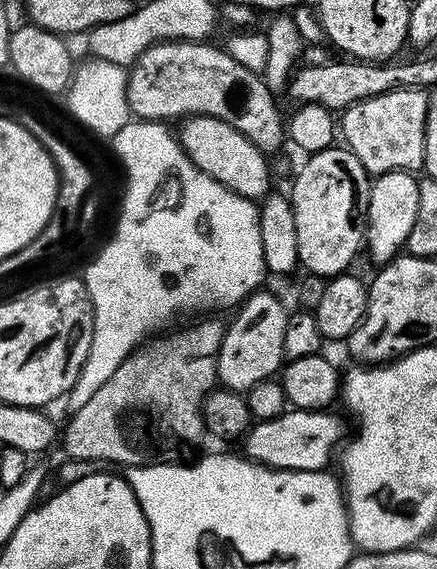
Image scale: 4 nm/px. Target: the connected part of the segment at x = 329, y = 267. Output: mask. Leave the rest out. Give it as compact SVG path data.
M344 145L313 151L300 167L292 183L290 200L297 229L299 266L309 275L343 275L362 251L365 219L372 184L368 170Z

